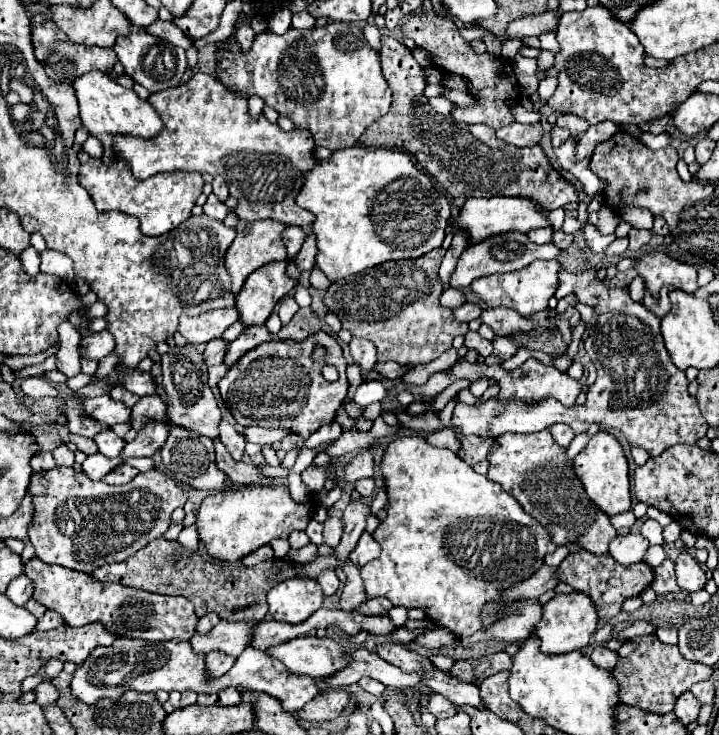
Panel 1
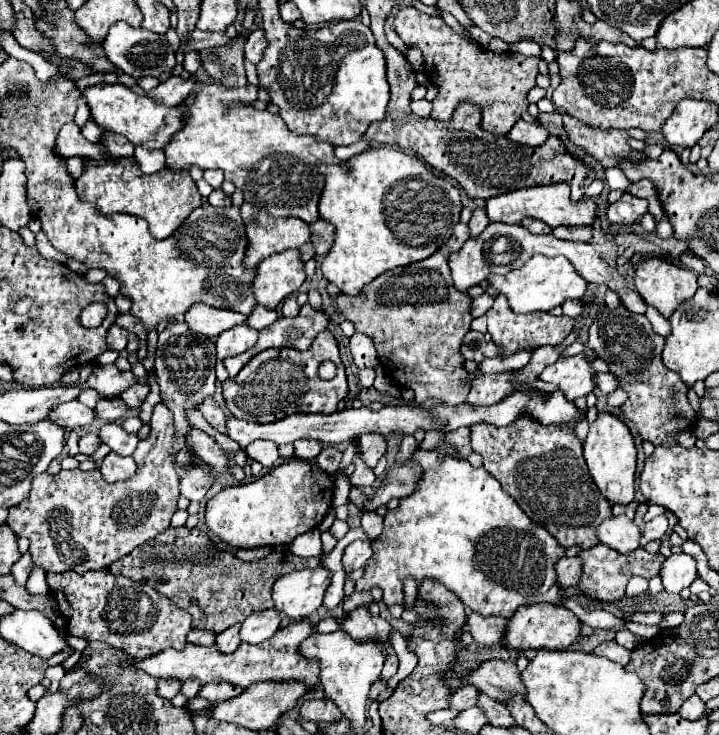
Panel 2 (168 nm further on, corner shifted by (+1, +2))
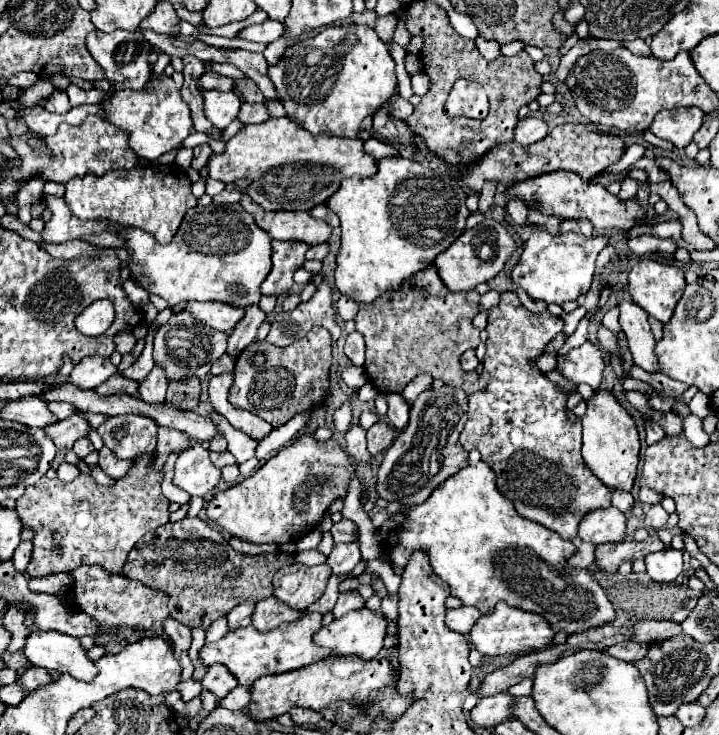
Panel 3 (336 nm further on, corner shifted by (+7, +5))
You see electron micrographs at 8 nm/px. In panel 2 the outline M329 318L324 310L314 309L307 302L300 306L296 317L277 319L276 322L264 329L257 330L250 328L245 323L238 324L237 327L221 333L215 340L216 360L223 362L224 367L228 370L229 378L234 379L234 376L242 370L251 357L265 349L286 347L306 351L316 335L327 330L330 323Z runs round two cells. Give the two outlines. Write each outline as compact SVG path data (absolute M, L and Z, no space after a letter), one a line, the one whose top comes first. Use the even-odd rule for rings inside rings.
M307 302L300 306L296 317L277 319L272 325L260 329L253 347L249 347L241 355L224 359L223 364L228 370L229 378L234 379L251 357L265 349L286 347L306 351L316 335L327 330L329 318L324 310L314 309Z
M245 323L224 331L215 340L216 360L223 362L227 357L241 355L249 347L253 347L258 339L259 330L250 328Z

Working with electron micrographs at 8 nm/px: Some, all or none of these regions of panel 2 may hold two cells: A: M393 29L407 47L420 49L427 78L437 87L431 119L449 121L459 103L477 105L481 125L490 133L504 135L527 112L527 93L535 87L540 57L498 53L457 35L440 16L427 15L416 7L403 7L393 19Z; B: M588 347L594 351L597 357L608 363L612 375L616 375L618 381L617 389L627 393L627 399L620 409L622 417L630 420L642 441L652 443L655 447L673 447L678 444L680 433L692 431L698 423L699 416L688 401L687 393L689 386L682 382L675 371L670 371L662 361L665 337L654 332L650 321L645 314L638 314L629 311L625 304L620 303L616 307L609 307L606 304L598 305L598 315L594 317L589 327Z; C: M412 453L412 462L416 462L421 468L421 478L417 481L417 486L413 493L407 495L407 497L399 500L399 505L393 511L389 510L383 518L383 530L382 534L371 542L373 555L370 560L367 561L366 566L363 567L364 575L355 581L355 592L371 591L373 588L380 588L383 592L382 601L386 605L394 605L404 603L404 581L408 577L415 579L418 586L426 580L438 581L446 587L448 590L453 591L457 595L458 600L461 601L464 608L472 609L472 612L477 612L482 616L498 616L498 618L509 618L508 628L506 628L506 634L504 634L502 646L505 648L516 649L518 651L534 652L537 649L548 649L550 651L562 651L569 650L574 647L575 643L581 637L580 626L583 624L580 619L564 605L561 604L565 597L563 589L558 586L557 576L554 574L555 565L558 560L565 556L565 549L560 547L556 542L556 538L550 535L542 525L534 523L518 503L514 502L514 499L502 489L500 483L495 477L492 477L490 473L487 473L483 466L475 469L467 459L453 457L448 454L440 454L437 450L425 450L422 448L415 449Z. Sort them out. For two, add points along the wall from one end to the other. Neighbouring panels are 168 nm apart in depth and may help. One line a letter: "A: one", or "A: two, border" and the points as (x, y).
A: one
B: one
C: two, border (560, 604), (554, 605), (551, 602), (526, 604), (520, 606), (508, 617)

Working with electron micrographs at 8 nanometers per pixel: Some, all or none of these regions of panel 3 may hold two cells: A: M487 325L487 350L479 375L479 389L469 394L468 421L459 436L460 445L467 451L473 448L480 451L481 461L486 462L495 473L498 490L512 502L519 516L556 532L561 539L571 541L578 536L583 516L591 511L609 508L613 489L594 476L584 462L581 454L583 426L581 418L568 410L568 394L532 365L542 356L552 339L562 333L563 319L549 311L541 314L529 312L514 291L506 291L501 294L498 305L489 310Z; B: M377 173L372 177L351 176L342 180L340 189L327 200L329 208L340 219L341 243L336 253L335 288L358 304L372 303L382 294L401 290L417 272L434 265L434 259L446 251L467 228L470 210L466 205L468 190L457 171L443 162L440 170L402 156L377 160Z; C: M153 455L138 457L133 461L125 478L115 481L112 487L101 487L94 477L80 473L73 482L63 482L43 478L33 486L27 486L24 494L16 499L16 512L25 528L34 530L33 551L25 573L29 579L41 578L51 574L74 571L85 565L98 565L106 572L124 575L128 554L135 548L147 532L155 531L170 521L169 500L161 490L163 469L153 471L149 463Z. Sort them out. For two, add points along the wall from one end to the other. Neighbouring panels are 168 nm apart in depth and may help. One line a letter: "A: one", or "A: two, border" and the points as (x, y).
A: one
B: one
C: one

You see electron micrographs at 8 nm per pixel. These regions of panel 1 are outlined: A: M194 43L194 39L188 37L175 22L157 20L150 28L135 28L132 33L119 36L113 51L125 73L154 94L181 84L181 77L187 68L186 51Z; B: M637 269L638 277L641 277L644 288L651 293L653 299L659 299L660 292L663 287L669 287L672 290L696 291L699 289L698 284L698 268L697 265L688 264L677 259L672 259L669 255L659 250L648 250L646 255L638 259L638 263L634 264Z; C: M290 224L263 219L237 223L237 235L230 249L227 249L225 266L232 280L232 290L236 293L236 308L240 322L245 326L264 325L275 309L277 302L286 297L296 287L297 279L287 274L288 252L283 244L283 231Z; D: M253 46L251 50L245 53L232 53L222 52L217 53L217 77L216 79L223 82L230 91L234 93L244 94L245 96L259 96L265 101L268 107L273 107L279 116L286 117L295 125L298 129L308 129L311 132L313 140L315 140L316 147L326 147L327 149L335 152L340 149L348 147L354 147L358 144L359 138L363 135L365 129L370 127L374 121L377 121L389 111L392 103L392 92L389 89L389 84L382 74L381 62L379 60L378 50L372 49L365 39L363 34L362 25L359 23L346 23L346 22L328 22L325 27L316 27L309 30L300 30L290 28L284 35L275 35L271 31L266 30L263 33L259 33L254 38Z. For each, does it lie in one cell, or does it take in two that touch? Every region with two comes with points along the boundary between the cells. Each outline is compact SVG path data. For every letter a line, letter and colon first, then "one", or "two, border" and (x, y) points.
A: two, border (144, 30), (175, 44), (185, 52)
B: one
C: two, border (287, 260), (272, 261), (256, 268), (244, 280), (237, 294)
D: one

